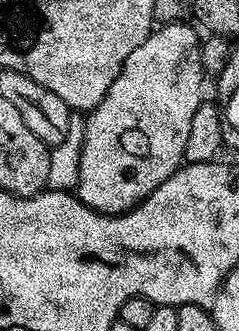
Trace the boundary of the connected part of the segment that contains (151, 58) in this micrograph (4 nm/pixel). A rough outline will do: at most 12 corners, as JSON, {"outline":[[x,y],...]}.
{"outline":[[165,22],[87,112],[74,191],[131,211],[184,163],[201,32]]}

